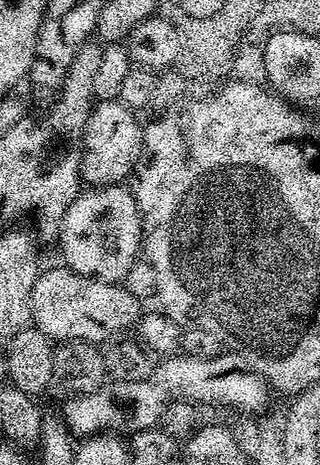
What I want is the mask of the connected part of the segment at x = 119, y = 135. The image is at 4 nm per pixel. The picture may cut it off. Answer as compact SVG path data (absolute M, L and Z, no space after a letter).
M118 99L99 102L93 108L82 134L80 176L85 186L120 187L131 178L142 140L142 125L136 122L136 117L137 114Z

